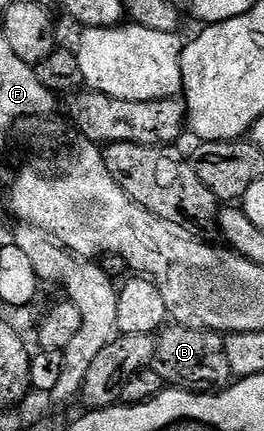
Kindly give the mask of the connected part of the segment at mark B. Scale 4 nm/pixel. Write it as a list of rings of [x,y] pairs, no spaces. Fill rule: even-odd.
[[[179,325],[165,326],[159,332],[156,341],[154,370],[164,378],[165,384],[176,389],[191,389],[197,393],[212,393],[217,389],[223,389],[229,386],[234,379],[230,369],[230,361],[226,361],[224,340],[225,336],[219,331],[203,331],[202,329],[190,329]]]

